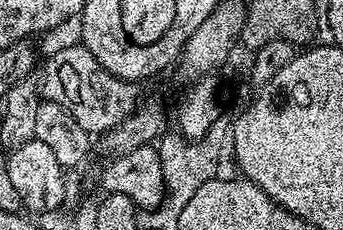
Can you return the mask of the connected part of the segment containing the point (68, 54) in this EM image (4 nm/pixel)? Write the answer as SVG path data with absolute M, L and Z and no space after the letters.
M81 43L66 45L58 49L50 58L45 58L46 74L40 77L40 93L52 103L60 103L92 135L102 135L116 128L124 119L139 108L139 86L133 81L118 78L103 67L90 51Z

